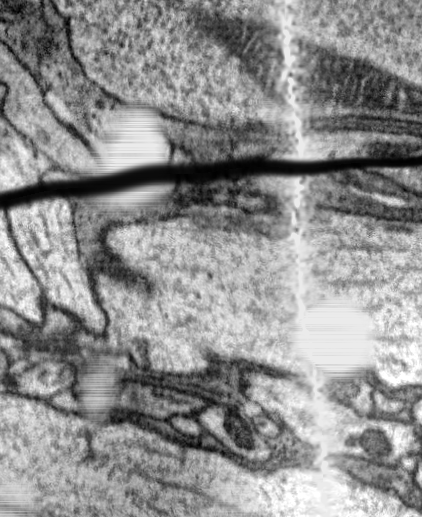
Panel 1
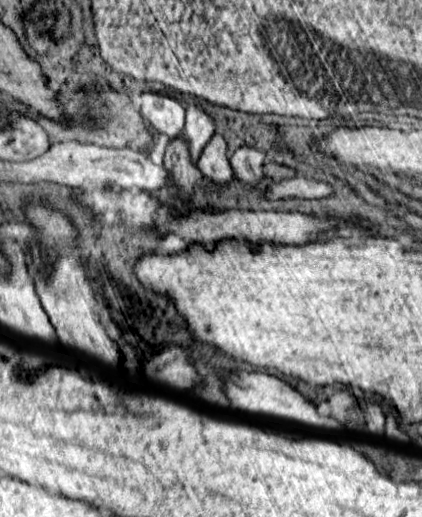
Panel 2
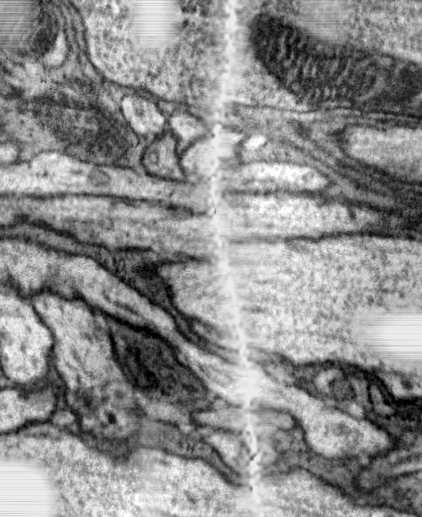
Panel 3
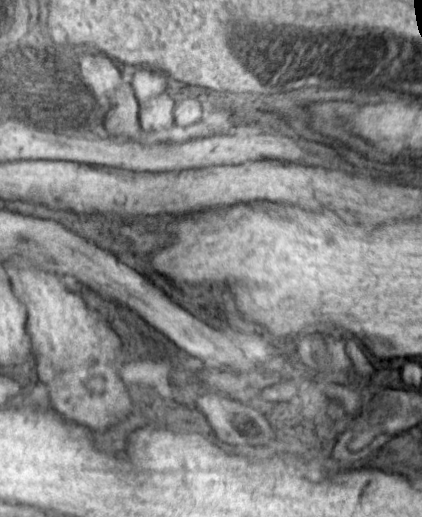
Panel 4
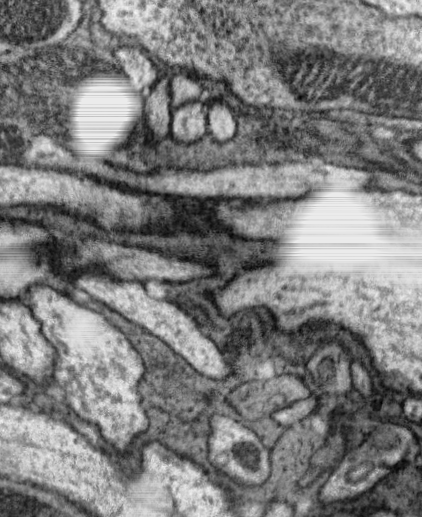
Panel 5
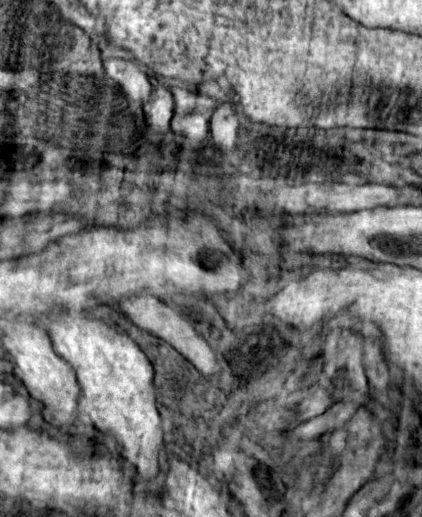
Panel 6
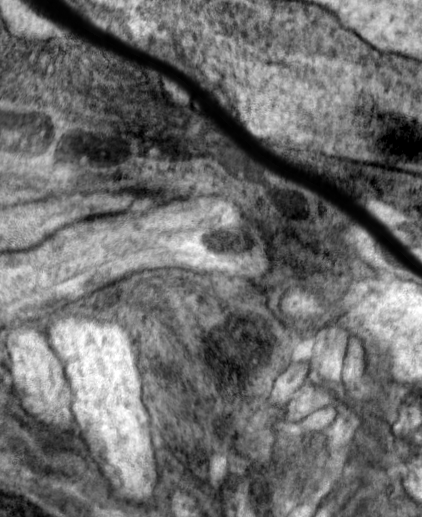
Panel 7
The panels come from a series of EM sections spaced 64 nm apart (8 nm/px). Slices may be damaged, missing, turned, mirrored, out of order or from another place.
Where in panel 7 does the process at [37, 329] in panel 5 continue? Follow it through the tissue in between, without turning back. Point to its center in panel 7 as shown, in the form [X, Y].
[38, 378]

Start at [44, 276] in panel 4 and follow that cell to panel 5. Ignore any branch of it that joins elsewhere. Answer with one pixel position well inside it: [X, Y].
[98, 370]

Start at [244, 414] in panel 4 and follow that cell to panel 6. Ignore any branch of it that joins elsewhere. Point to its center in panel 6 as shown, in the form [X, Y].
[260, 492]

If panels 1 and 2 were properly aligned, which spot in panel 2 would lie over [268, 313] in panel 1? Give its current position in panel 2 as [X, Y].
[283, 315]

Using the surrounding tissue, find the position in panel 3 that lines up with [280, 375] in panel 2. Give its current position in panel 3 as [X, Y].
[263, 359]

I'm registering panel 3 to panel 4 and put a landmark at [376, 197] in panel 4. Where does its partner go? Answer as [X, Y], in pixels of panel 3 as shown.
[418, 219]

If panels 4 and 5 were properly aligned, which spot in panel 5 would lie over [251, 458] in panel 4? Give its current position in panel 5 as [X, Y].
[241, 480]

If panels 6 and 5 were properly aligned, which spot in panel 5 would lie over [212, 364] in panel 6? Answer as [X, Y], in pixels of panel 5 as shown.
[205, 355]

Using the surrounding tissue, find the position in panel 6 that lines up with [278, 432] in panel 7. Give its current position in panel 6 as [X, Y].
[288, 434]

